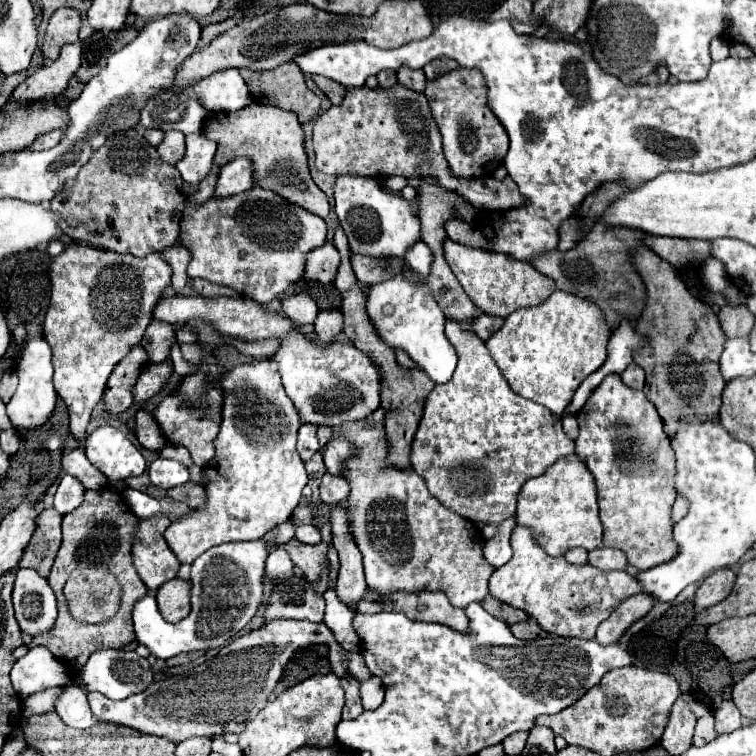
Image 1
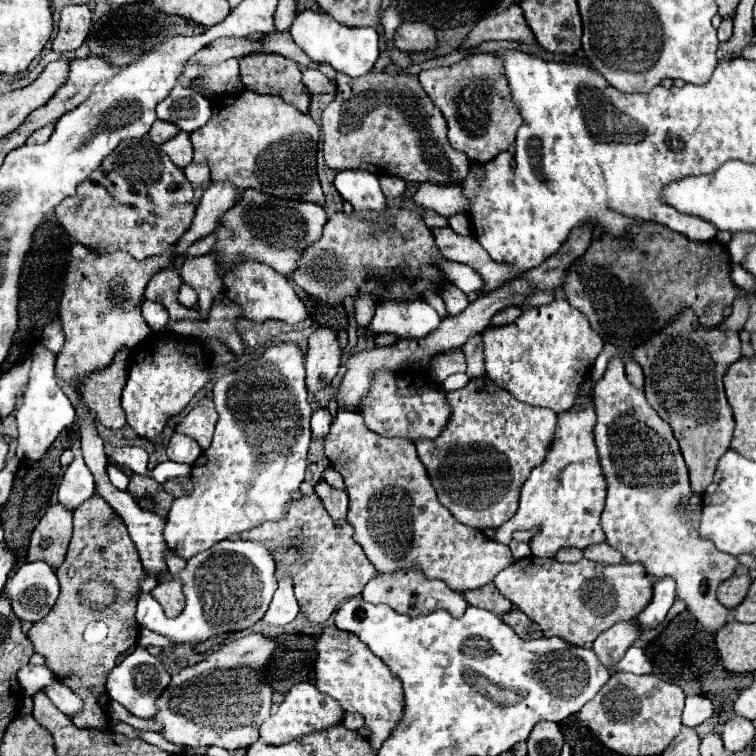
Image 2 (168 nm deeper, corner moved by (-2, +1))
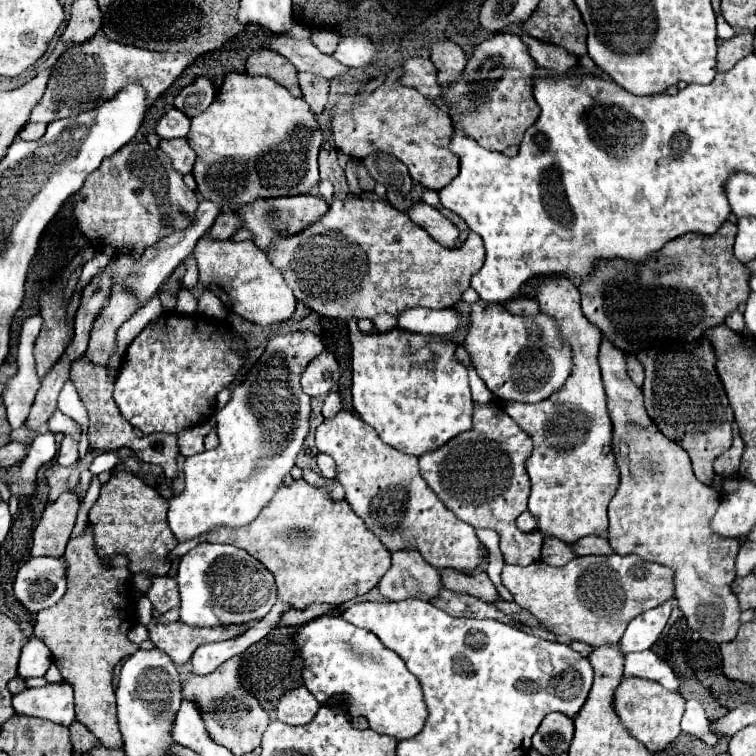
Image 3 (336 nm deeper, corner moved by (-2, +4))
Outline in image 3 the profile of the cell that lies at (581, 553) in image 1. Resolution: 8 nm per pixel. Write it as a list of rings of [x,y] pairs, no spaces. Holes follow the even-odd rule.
[[[556,537],[544,539],[544,545],[542,545],[542,559],[544,559],[544,563],[560,567],[560,565],[568,563],[572,557],[574,557],[574,551],[570,549],[568,543],[564,543],[564,541],[556,539]]]

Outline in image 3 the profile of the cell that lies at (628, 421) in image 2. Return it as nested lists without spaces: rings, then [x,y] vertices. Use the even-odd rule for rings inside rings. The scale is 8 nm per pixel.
[[[602,337],[600,343],[600,369],[602,369],[602,381],[604,389],[608,395],[608,411],[610,419],[614,423],[614,453],[616,461],[620,467],[620,487],[610,501],[608,507],[608,517],[610,517],[610,527],[608,527],[608,541],[614,553],[618,555],[628,555],[636,553],[646,561],[654,561],[666,567],[672,567],[676,571],[676,601],[678,607],[682,609],[690,629],[698,631],[704,641],[710,643],[728,643],[736,639],[738,627],[740,627],[740,605],[738,597],[732,591],[732,581],[736,579],[734,571],[734,561],[740,551],[740,541],[732,537],[722,537],[712,531],[710,521],[712,515],[716,513],[722,495],[714,491],[712,487],[700,483],[692,471],[688,453],[666,439],[658,427],[648,419],[646,409],[644,409],[644,399],[640,387],[632,383],[632,379],[626,373],[626,361],[624,353],[616,349],[606,337]]]

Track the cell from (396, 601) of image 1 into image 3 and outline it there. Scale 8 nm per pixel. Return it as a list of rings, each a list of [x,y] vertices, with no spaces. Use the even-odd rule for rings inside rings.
[[[400,549],[392,553],[392,567],[380,581],[380,595],[388,601],[402,601],[408,597],[418,597],[428,601],[440,591],[440,575],[422,555],[414,549]]]

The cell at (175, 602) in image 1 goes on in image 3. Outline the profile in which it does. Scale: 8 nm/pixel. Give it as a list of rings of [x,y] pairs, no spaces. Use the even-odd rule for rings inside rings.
[[[154,577],[150,583],[150,589],[146,591],[146,597],[152,601],[154,609],[158,613],[166,613],[180,605],[180,593],[178,583],[172,577]]]

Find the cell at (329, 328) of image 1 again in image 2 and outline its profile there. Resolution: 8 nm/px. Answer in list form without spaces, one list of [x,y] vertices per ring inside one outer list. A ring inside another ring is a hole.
[[[328,326],[316,328],[308,338],[308,352],[306,352],[308,392],[330,384],[340,368],[340,360],[342,360],[342,350],[338,346],[336,332]]]

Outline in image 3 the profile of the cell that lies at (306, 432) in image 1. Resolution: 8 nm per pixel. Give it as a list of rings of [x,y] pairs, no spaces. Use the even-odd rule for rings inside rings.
[[[336,391],[328,393],[328,395],[326,395],[326,399],[324,399],[324,405],[322,405],[322,415],[324,415],[324,419],[328,419],[328,417],[336,415],[340,409],[342,409],[340,395],[338,395]]]

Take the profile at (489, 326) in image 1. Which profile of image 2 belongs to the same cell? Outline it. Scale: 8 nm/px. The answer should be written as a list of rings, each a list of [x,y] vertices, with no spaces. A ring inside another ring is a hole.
[[[508,306],[508,308],[504,308],[504,310],[500,310],[500,312],[496,312],[494,314],[494,318],[490,320],[490,326],[504,326],[504,324],[510,324],[510,322],[514,322],[518,316],[520,316],[520,308],[518,306]]]

